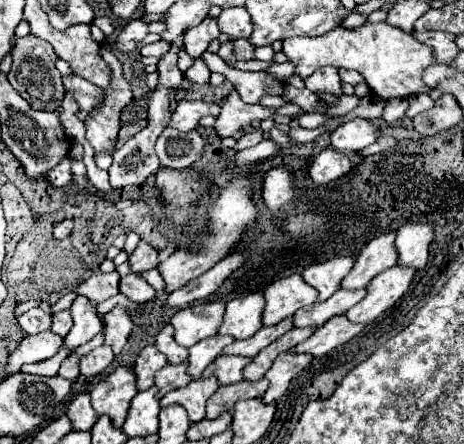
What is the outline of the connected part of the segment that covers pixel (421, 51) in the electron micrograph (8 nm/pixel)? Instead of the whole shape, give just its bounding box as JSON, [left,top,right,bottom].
[282,23,434,97]

